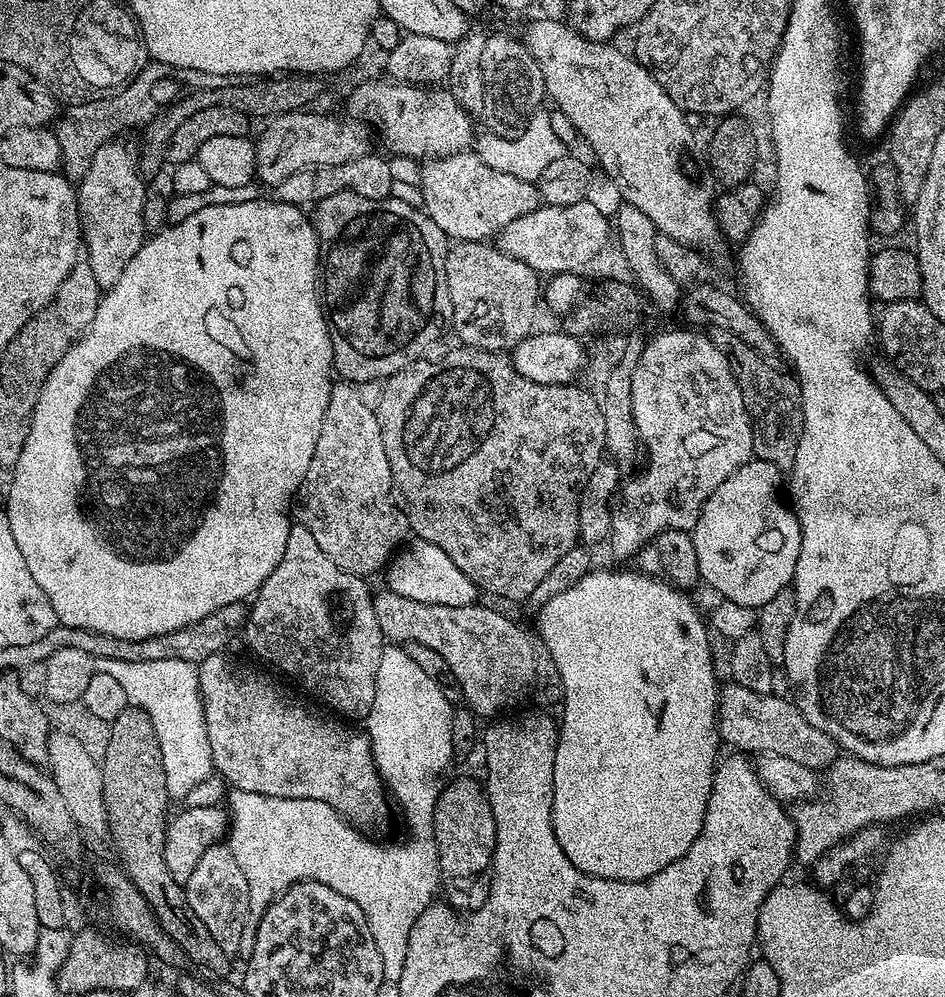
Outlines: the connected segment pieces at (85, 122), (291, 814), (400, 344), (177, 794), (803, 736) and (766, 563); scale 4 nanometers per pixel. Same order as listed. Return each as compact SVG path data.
M152 62L149 65L149 68L141 67L115 94L105 95L108 96L105 100L88 100L85 104L76 104L64 117L61 115L55 121L54 131L60 147L62 172L69 180L79 182L86 174L95 151L125 135L124 124L128 124L128 100L132 100L132 92L140 92L140 88L144 88L144 80L155 80L156 77L169 75L167 64Z
M385 647L382 662L378 662L374 702L366 717L366 735L372 742L372 758L376 761L380 779L390 789L391 795L400 799L404 816L408 819L409 826L416 831L413 840L408 840L405 844L375 844L372 840L363 840L360 837L363 835L353 825L325 804L235 790L227 793L230 831L226 836L226 846L234 854L234 862L238 862L242 874L246 874L248 887L248 923L244 926L245 937L255 936L256 925L264 917L264 911L290 885L301 884L304 880L322 882L330 886L330 890L338 890L342 898L350 898L350 902L354 902L354 906L362 910L370 926L374 946L378 946L378 954L382 954L384 979L400 981L410 930L421 913L433 903L435 896L432 895L435 894L436 887L439 889L442 884L436 838L432 835L432 815L442 787L440 775L447 770L448 758L453 755L451 718L454 708L452 704L448 705L448 700L442 693L436 692L436 687L438 681L427 676L418 666L418 662L414 662L414 658L404 652L403 647Z
M353 192L330 194L330 198L316 201L310 219L320 247L322 304L332 339L335 375L341 381L365 386L371 380L383 382L398 370L416 363L430 342L441 339L440 331L446 328L452 315L446 286L448 237L421 209L391 198L362 198L362 194Z
M94 658L93 671L110 674L117 679L129 705L143 709L151 718L171 801L183 801L190 790L213 775L213 754L206 734L204 704L200 698L199 665L174 659L130 663Z
M728 682L728 685L721 687L718 692L718 731L720 739L726 745L733 744L733 749L744 754L782 754L793 762L802 766L810 766L817 770L827 769L828 765L836 759L838 746L818 726L810 726L806 718L800 713L791 699L783 700L771 694L759 696L754 690L746 690L746 686L735 682Z
M755 458L746 461L737 472L730 474L730 478L726 478L726 482L722 482L722 486L718 486L718 490L714 490L714 494L710 494L710 498L702 506L696 527L691 529L694 550L698 550L698 570L701 581L705 585L708 583L717 592L717 597L734 602L738 606L759 610L762 606L766 606L766 602L770 602L770 598L774 598L774 594L778 594L778 590L789 587L796 578L800 553L800 524L796 521L796 514L791 507L785 501L784 504L780 501L780 476L782 476L782 469L770 462Z

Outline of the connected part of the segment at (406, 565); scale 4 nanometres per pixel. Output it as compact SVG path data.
M416 538L407 546L401 547L393 555L390 563L387 565L388 572L387 591L394 594L402 594L402 598L414 598L414 602L426 602L434 606L470 606L477 603L478 589L438 546L430 542Z

